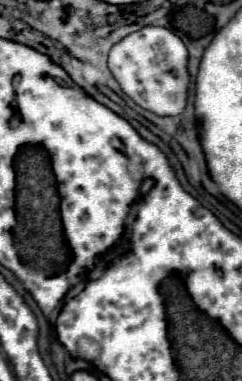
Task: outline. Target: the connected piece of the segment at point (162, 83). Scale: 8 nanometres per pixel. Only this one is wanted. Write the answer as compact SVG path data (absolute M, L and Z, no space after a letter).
M144 26L142 30L128 34L124 40L112 46L108 54L108 68L122 86L122 90L144 110L158 116L176 116L186 106L188 92L188 50L184 42L168 28Z

